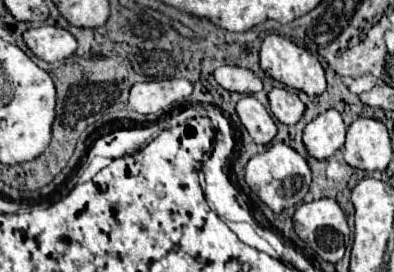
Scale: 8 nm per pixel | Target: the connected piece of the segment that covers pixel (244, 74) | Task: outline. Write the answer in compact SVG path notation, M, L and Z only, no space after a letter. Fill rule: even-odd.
M222 65L214 71L214 79L220 87L226 91L234 93L244 93L252 95L262 91L262 81L246 67L236 67L236 65Z

